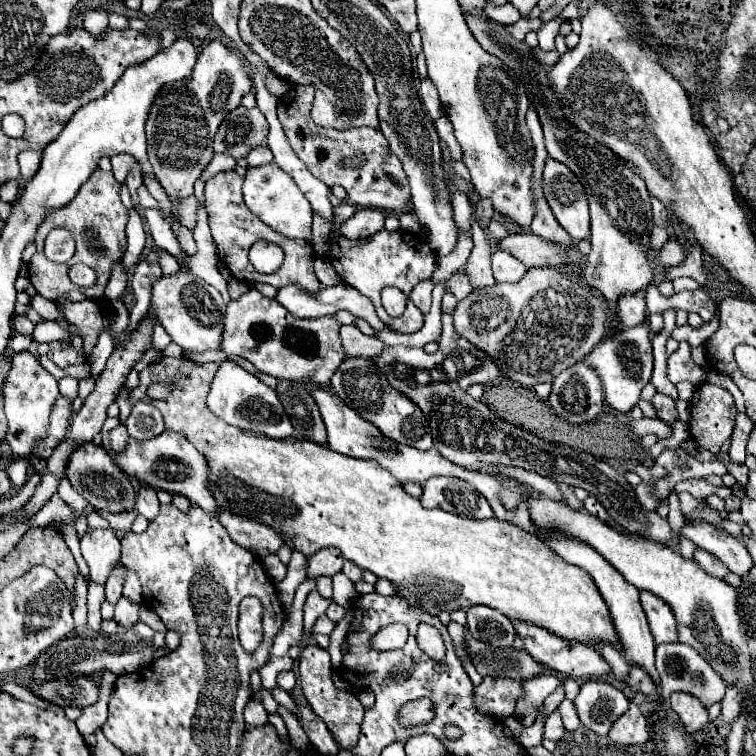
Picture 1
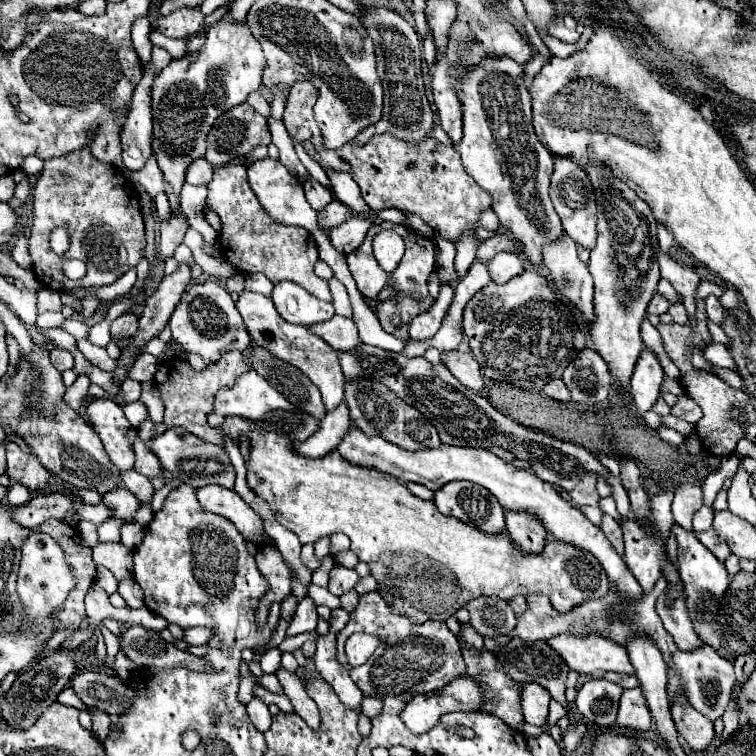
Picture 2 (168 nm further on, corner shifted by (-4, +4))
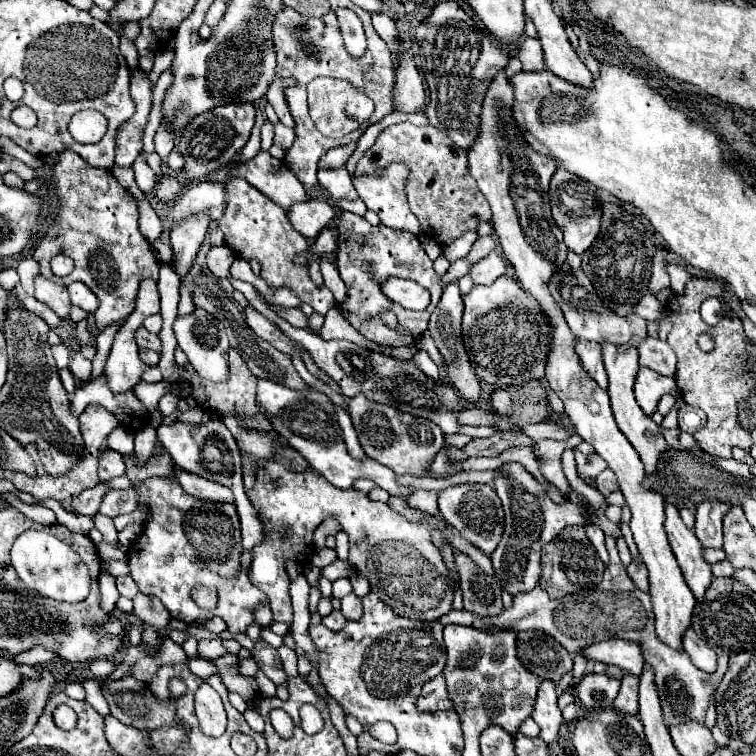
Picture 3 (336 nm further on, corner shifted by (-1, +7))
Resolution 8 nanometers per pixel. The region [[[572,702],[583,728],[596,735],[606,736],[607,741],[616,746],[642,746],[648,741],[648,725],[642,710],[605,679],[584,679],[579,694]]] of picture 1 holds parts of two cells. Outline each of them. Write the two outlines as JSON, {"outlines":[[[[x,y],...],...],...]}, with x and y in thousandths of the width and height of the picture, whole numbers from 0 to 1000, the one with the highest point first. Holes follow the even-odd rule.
{"outlines":[[[[772,898],[766,918],[757,927],[770,960],[792,974],[804,974],[811,956],[831,938],[833,929],[825,915],[810,909],[800,898]]],[[[833,929],[828,942],[811,956],[803,980],[815,987],[849,987],[857,975],[857,959],[849,939]]]]}

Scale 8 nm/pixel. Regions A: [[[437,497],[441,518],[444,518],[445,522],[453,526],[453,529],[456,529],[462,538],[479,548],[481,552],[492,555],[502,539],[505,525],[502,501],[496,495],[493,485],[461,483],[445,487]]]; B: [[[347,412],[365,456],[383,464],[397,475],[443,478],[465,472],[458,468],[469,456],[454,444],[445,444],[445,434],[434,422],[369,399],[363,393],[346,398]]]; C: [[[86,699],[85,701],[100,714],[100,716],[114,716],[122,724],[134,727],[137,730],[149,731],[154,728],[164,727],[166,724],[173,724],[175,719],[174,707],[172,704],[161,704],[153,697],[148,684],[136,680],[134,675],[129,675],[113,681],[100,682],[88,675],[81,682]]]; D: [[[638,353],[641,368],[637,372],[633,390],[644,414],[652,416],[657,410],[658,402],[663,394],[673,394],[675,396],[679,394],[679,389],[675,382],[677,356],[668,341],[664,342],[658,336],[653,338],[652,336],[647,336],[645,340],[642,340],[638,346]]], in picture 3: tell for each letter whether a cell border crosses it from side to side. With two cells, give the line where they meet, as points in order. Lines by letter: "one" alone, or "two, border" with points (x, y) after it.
A: one
B: two, border (445, 444), (425, 467), (425, 475)
C: two, border (100, 682), (100, 692), (110, 714)
D: two, border (641, 367), (645, 366), (663, 375), (674, 377)

